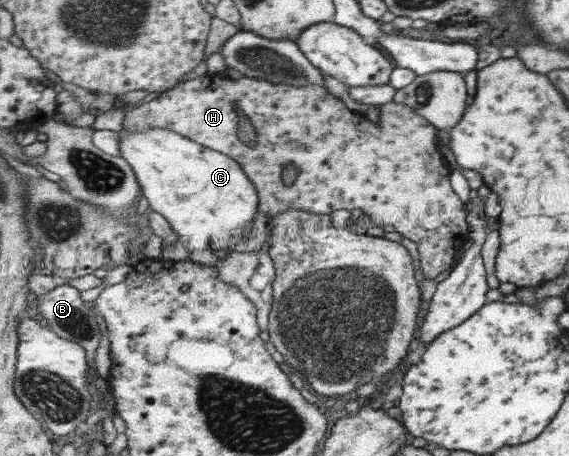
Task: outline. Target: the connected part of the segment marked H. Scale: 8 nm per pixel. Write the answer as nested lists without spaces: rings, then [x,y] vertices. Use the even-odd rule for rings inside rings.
[[[206,73],[178,84],[176,88],[147,103],[128,108],[123,115],[124,127],[130,131],[160,127],[172,129],[240,163],[242,170],[257,187],[261,205],[250,233],[240,243],[229,245],[230,250],[267,249],[272,236],[271,218],[291,207],[326,214],[338,209],[358,210],[369,215],[381,228],[393,226],[398,234],[416,243],[420,268],[428,279],[434,279],[450,269],[458,250],[471,239],[470,225],[464,210],[466,205],[450,185],[452,169],[446,165],[444,153],[438,144],[438,128],[405,103],[392,101],[381,105],[380,118],[373,124],[362,113],[348,109],[344,101],[332,96],[322,85],[313,83],[308,87],[298,87],[255,77],[232,79],[220,73]],[[288,165],[292,165],[298,173],[292,185],[286,185],[284,181],[284,171]]]

